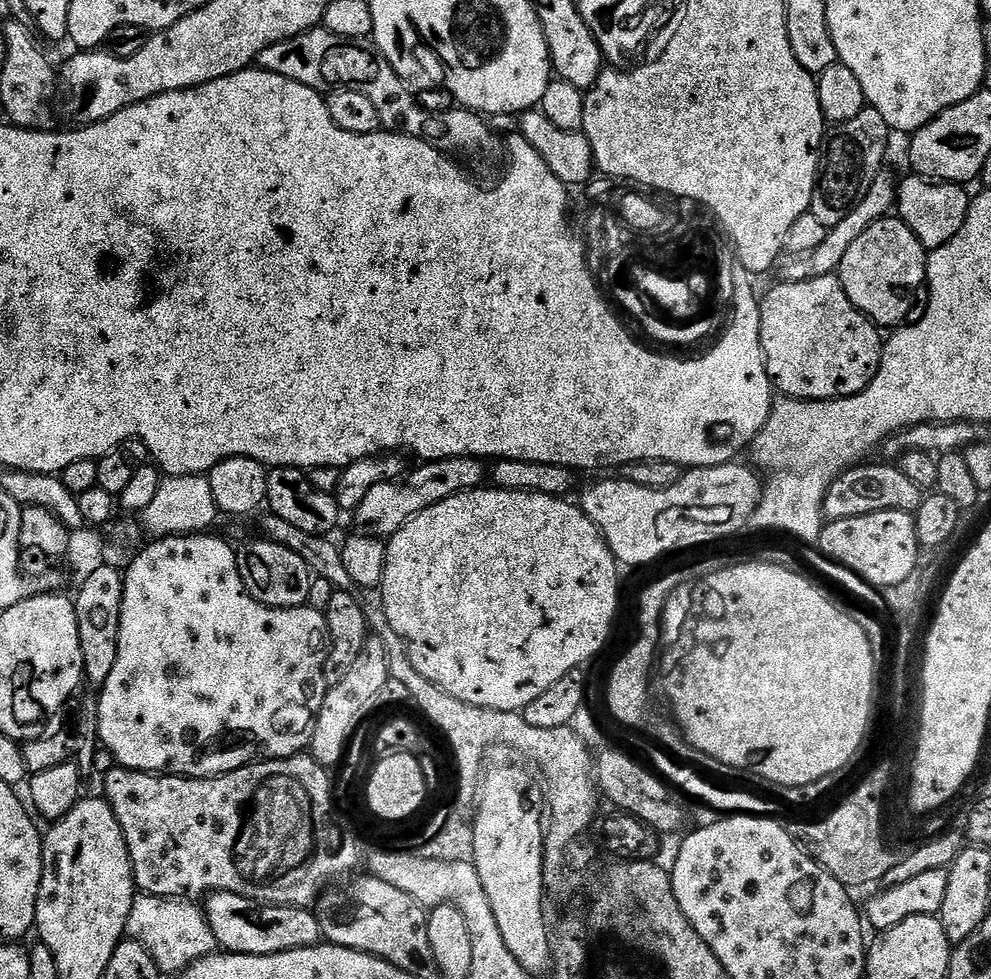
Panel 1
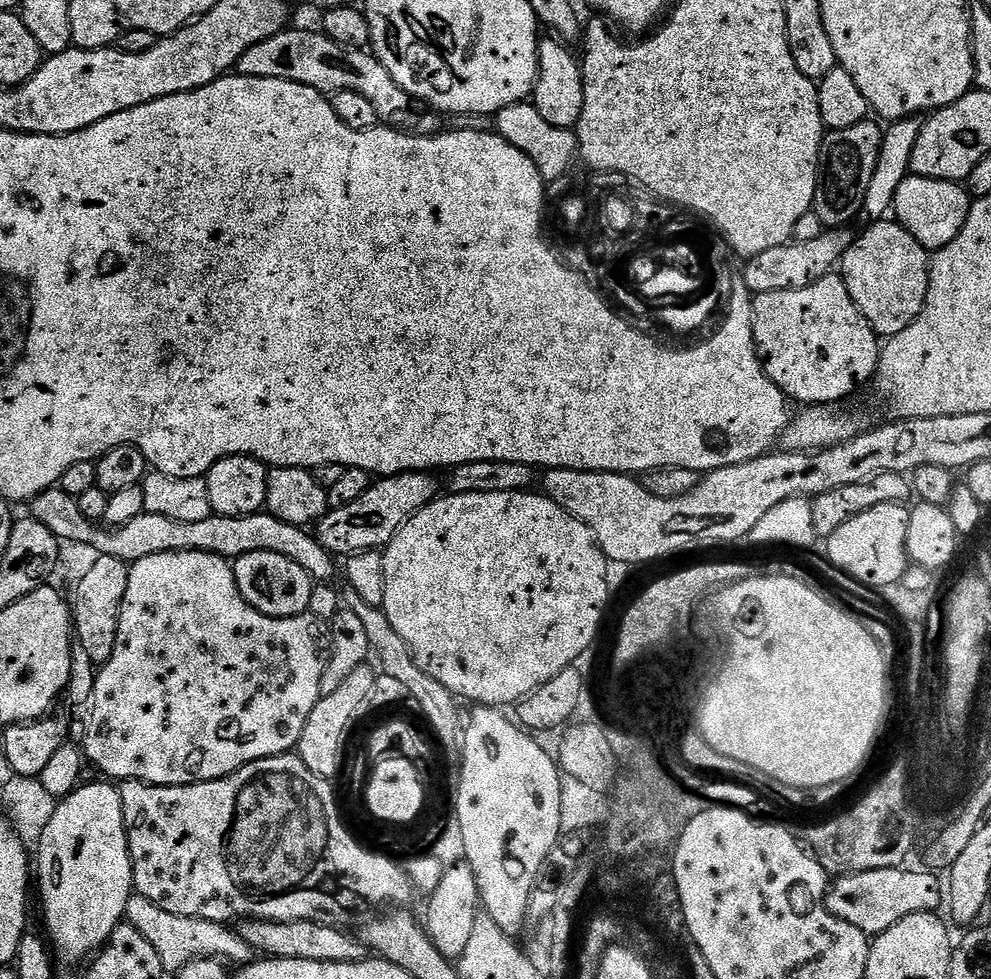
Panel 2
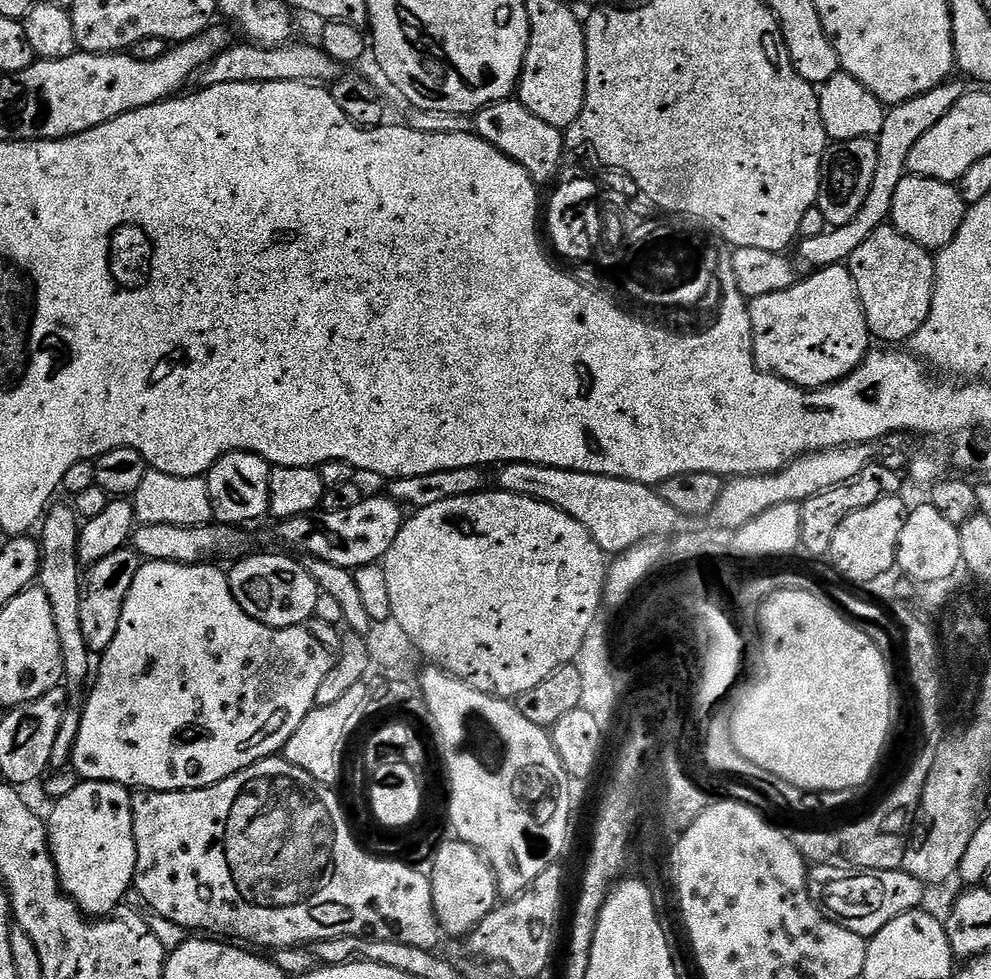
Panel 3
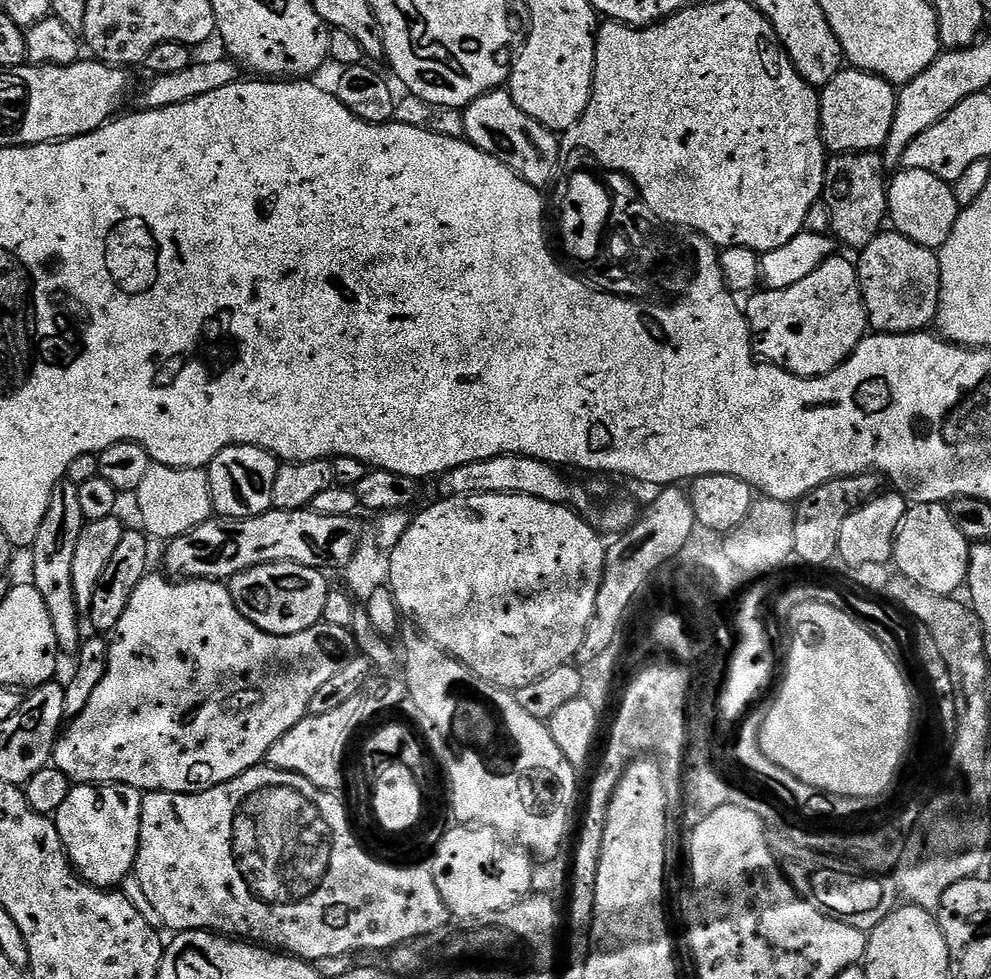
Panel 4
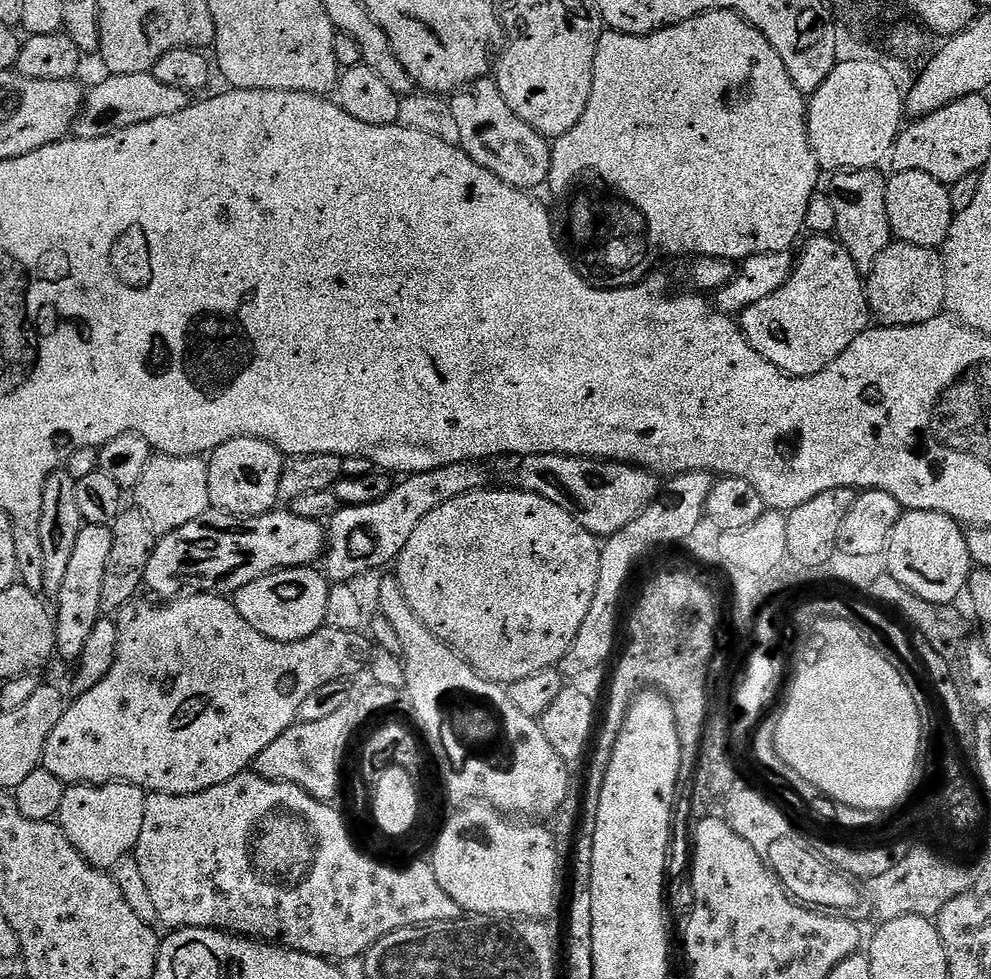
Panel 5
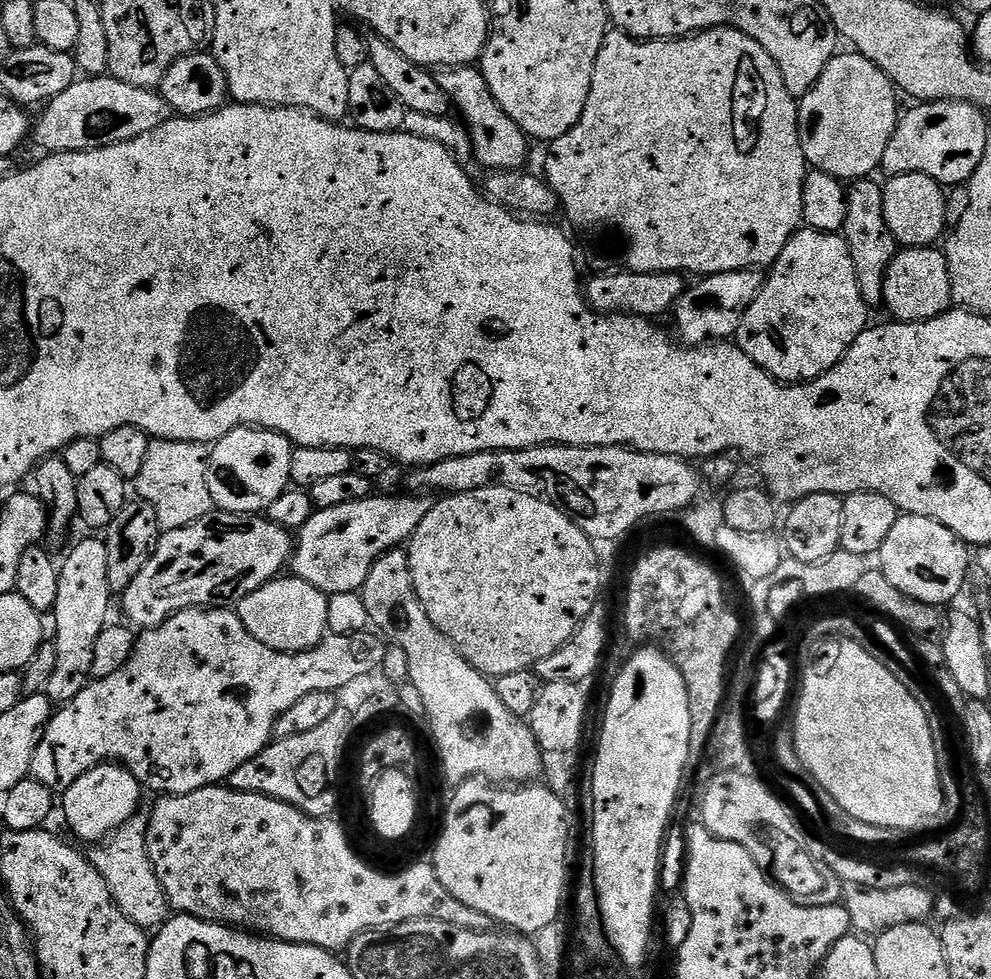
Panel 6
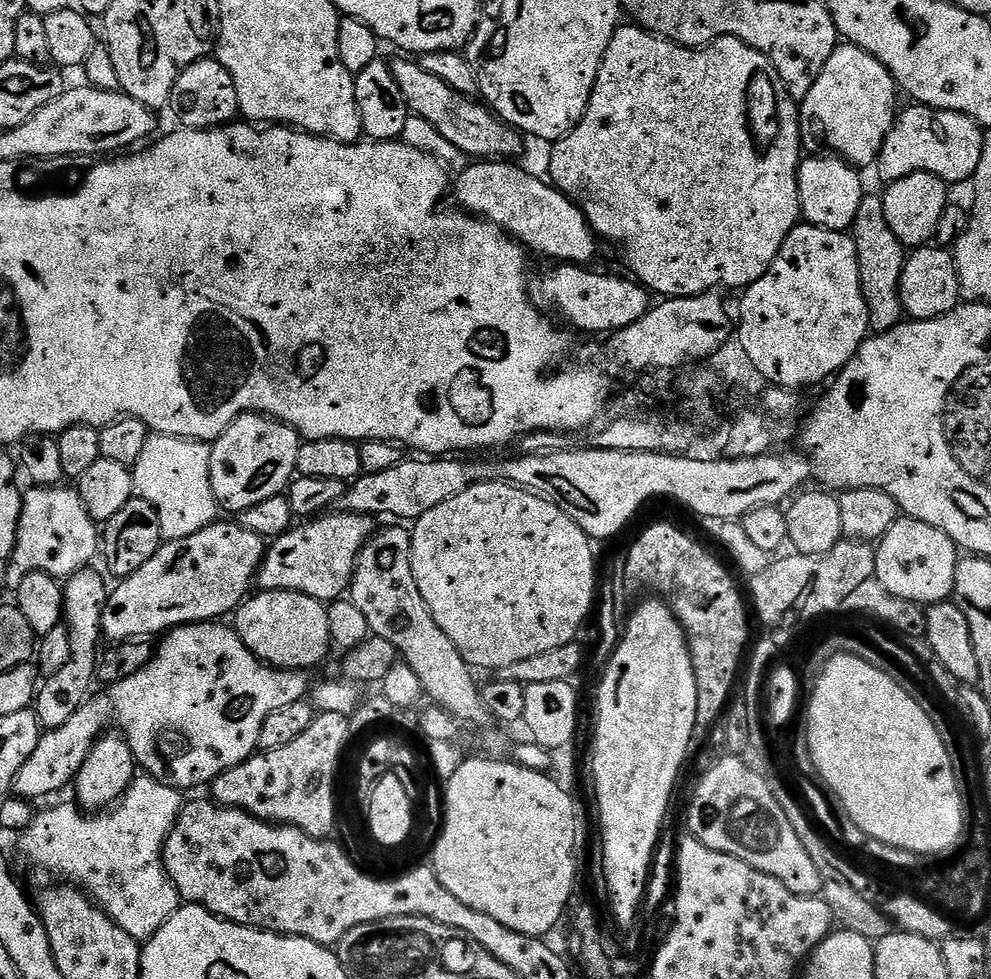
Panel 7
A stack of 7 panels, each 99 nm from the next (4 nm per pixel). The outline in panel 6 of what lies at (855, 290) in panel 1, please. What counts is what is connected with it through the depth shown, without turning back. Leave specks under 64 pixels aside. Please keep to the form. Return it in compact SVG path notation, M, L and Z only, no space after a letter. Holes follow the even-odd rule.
M939 247L904 248L897 251L895 258L884 275L883 307L893 321L917 324L949 311L952 304L952 279L948 260Z

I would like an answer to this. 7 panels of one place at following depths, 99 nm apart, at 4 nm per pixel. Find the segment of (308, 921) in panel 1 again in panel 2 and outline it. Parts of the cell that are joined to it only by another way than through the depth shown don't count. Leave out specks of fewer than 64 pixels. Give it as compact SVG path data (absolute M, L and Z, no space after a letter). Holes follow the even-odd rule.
M245 920L238 933L260 954L269 954L278 960L313 960L314 962L362 962L370 953L355 935L347 936L343 927L331 928L329 924L290 922L279 924L273 920Z

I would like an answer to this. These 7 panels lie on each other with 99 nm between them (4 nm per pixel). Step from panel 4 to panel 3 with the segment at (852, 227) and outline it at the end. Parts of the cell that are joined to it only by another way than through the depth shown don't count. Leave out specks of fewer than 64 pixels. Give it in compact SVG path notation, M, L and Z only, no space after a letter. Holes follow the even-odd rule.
M871 136L829 143L822 158L820 189L816 199L816 207L822 210L825 225L832 228L842 226L862 210L862 202L866 202L866 194L870 194L870 182L874 182L877 166L878 146Z

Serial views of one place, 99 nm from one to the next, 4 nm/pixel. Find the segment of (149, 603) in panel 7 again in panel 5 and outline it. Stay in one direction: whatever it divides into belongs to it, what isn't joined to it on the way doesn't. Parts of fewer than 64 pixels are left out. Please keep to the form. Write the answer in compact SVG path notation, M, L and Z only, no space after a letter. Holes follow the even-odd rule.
M209 510L206 514L202 514L202 518L194 518L194 522L186 522L186 526L182 526L173 532L165 532L157 539L156 549L150 558L150 566L146 566L146 574L144 582L147 591L152 591L153 597L159 598L161 601L167 602L175 600L185 594L195 594L198 592L211 592L213 594L235 594L238 590L242 590L242 586L250 586L250 582L254 582L258 578L262 578L271 572L278 572L282 568L303 568L312 566L323 557L326 551L326 528L324 524L318 522L310 522L306 518L298 518L298 514L294 514L290 510L273 510L263 512L257 516L235 516L229 512L219 510Z

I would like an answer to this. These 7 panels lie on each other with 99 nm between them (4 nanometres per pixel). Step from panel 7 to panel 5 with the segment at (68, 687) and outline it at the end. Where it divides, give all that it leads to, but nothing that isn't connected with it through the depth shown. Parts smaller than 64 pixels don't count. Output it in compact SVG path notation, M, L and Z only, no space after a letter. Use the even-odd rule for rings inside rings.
M85 524L78 534L78 542L70 563L66 569L66 579L62 582L62 590L54 600L60 603L54 608L56 626L56 652L64 660L75 662L80 659L82 646L86 646L86 638L90 638L90 630L102 618L102 577L106 575L106 561L110 558L110 550L114 547L112 529L106 524Z

